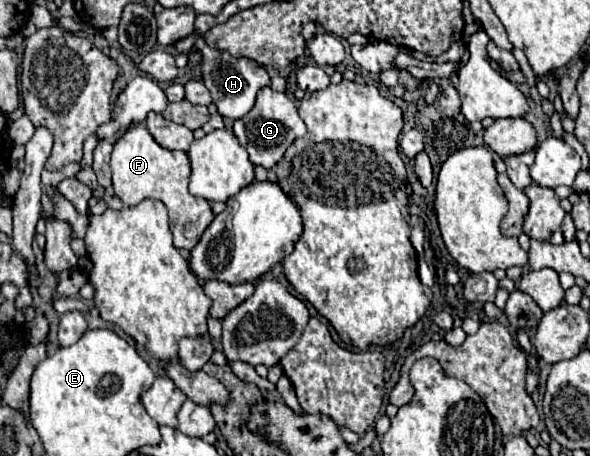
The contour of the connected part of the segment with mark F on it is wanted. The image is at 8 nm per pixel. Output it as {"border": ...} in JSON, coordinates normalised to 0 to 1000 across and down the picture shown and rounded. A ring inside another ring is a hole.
{"border":[[[231,270],[214,283],[214,292],[193,314],[190,331],[190,406],[193,423],[210,450],[234,450],[241,436],[268,436],[285,458],[288,507],[295,515],[295,537],[302,546],[329,546],[342,511],[359,489],[363,467],[349,436],[332,436],[319,419],[322,393],[322,349],[312,331],[278,327],[261,309],[244,270]]]}

